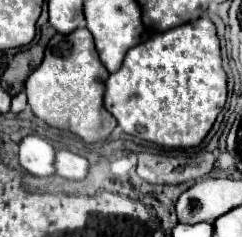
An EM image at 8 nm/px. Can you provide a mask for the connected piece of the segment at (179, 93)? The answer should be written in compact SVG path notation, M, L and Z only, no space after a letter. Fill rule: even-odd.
M208 17L152 35L148 41L132 47L122 67L106 81L104 107L116 117L124 133L162 147L196 147L212 129L218 113L226 103L226 73L220 59L216 27Z

